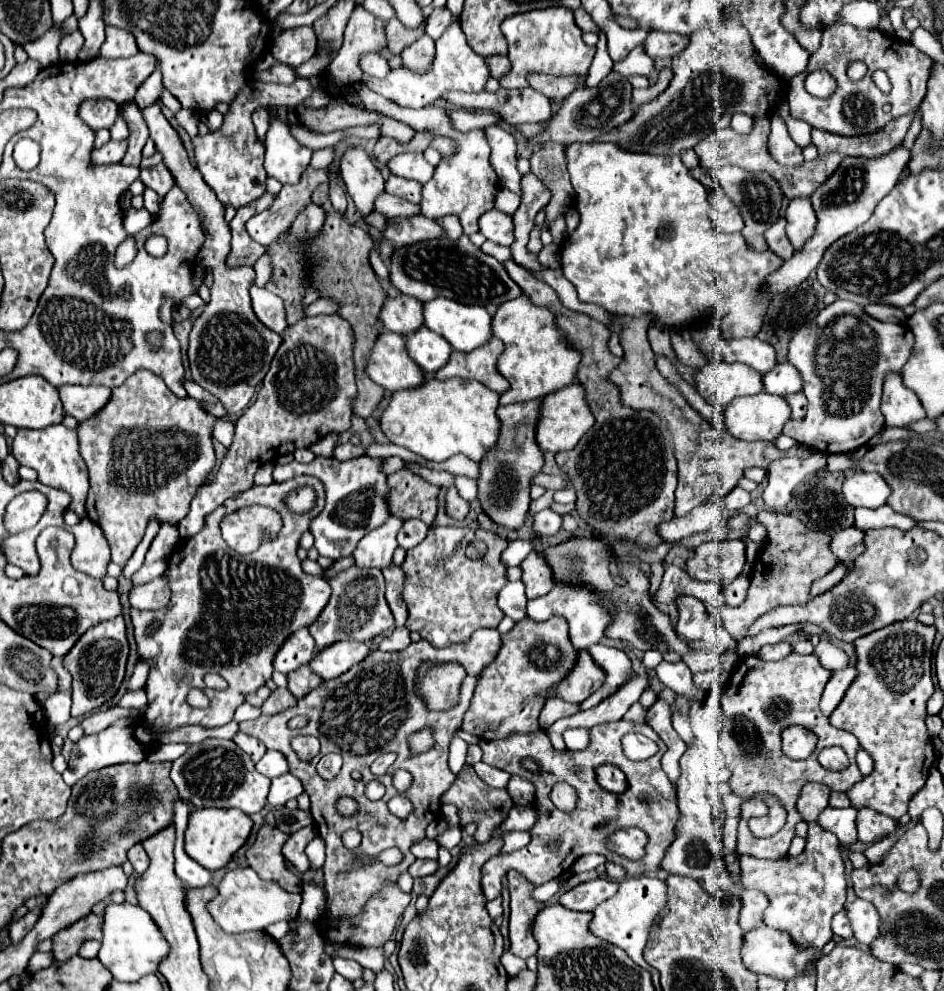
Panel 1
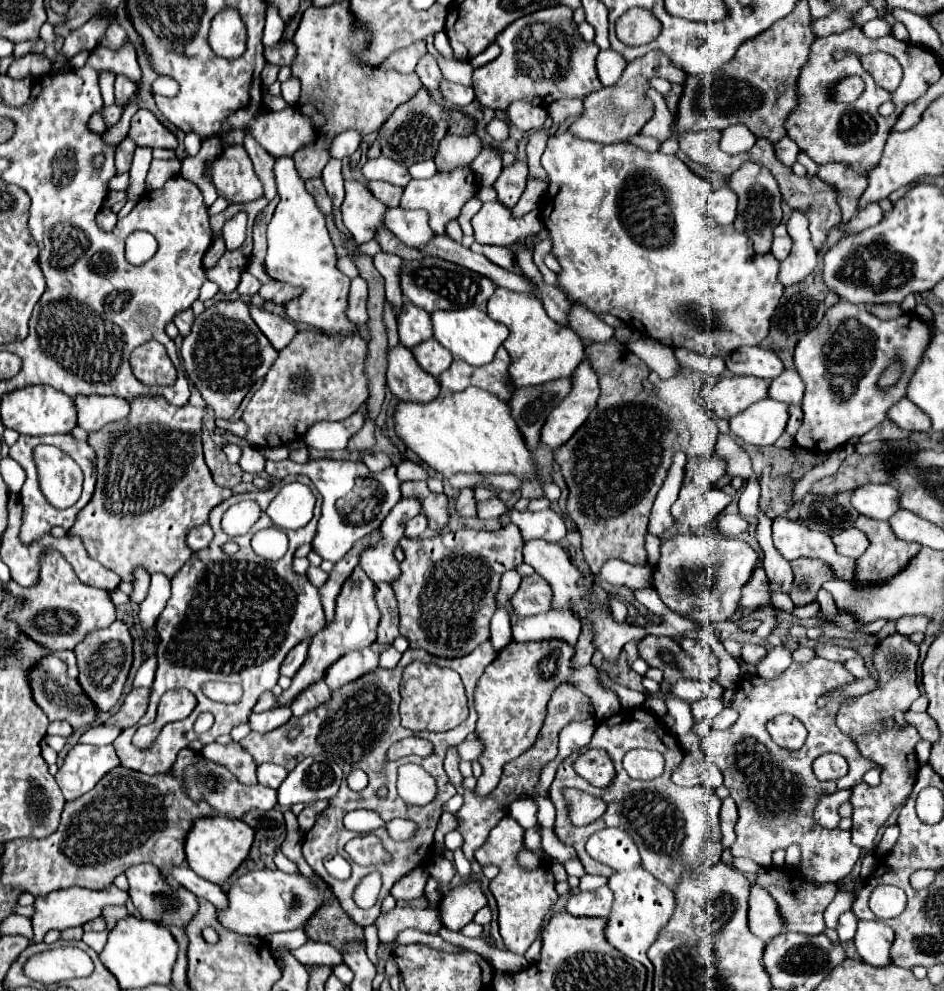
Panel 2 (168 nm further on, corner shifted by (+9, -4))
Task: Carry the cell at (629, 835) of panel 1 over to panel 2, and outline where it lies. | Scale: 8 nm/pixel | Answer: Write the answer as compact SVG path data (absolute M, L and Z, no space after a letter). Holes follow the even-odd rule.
M601 829L589 837L586 843L587 853L600 863L608 865L615 870L609 877L607 885L613 885L615 903L609 915L605 935L607 941L619 949L623 955L641 961L647 971L653 971L651 961L647 959L647 949L655 943L661 929L667 925L669 917L675 911L675 893L657 881L649 871L643 871L638 847L633 839L621 829ZM607 851L607 852L603 852Z

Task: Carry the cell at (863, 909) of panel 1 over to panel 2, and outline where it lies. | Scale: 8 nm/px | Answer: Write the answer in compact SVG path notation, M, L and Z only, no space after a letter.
M859 921L855 945L861 959L873 967L891 965L891 949L893 931L883 921Z

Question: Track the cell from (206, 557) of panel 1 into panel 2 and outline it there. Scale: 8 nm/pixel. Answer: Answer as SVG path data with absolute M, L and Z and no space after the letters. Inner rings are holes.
M295 475L283 481L275 481L271 487L255 491L255 493L241 493L233 495L227 501L219 503L211 511L209 525L215 533L213 543L205 551L197 551L193 559L173 577L173 593L171 599L167 601L167 607L163 609L159 617L159 647L155 651L159 667L155 675L155 683L151 687L151 703L145 713L145 717L135 725L129 727L127 731L121 731L121 735L113 741L115 753L121 759L121 765L139 773L155 775L155 773L171 773L171 767L175 763L175 757L181 749L189 747L197 733L193 731L193 723L201 713L213 713L215 723L209 731L203 733L201 743L209 745L213 743L219 735L231 733L235 725L247 723L249 715L263 691L269 691L277 685L279 679L279 667L283 659L287 657L287 651L301 643L303 639L311 639L315 633L319 633L325 627L325 615L323 615L323 605L321 605L321 595L319 589L315 589L307 575L299 575L293 569L293 553L299 545L311 543L315 537L317 521L321 517L322 497L311 483L309 477L305 475ZM289 481L299 481L305 483L316 497L314 515L311 521L303 527L303 531L285 531L289 537L289 551L283 559L279 561L267 561L259 557L251 549L251 533L243 537L233 537L233 541L239 547L239 551L233 557L225 557L221 553L221 543L229 541L221 531L221 515L237 501L243 499L253 499L259 503L263 509L261 519L255 523L253 531L273 527L273 521L265 513L273 497L279 493L279 489L289 483ZM227 559L227 561L225 561ZM195 665L215 665L215 667L195 667ZM207 681L225 681L225 683L239 683L243 687L243 697L235 705L225 705L225 703L215 703L209 697L201 693L201 685ZM185 687L193 691L193 695L199 699L197 709L183 721L177 723L167 723L161 731L161 735L155 739L155 743L141 751L135 749L131 743L133 733L137 727L147 725L155 719L155 711L159 705L159 699L165 691L169 689L179 689Z

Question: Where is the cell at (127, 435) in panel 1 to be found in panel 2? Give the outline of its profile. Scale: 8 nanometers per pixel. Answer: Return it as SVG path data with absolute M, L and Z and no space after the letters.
M137 397L129 403L131 413L127 419L109 423L89 437L89 445L97 451L99 477L93 499L83 507L83 511L79 511L75 527L71 527L67 535L81 537L87 553L107 569L119 573L123 579L131 579L131 573L137 567L143 567L149 574L163 573L173 579L183 563L193 555L193 549L187 545L187 533L193 527L205 525L211 509L233 493L213 481L209 467L203 461L203 409L193 405L173 407L163 397Z

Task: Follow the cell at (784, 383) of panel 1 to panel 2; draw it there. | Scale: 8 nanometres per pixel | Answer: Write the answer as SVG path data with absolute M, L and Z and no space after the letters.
M783 371L777 379L771 381L769 385L769 397L783 401L783 403L801 403L803 399L803 381L799 379L797 371Z

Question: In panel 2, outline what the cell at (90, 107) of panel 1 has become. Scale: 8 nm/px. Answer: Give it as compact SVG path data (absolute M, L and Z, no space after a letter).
M111 105L109 109L105 109L105 113L103 113L105 125L107 125L107 127L113 127L113 125L121 119L123 111L125 111L125 107L119 107L119 105Z

